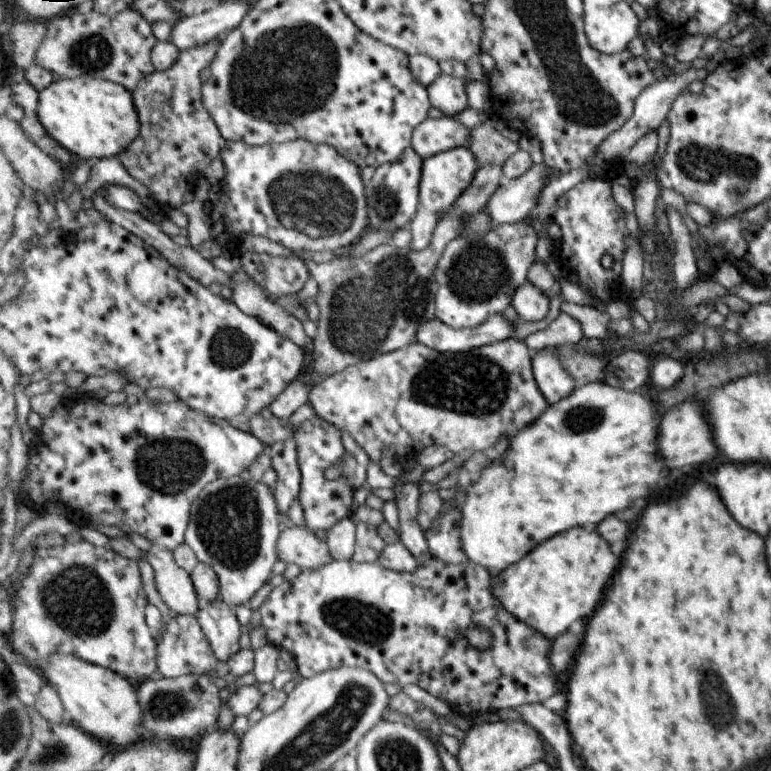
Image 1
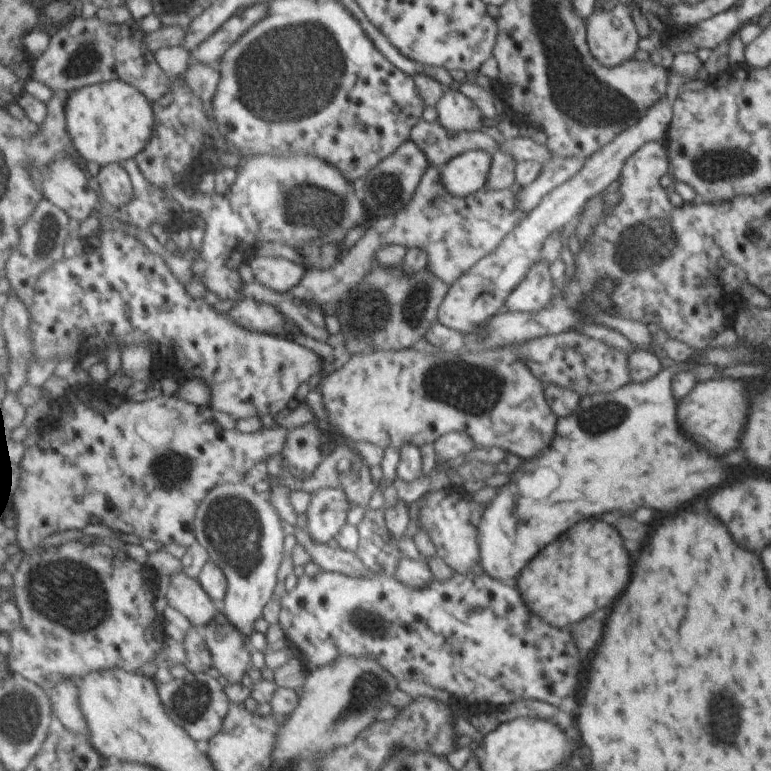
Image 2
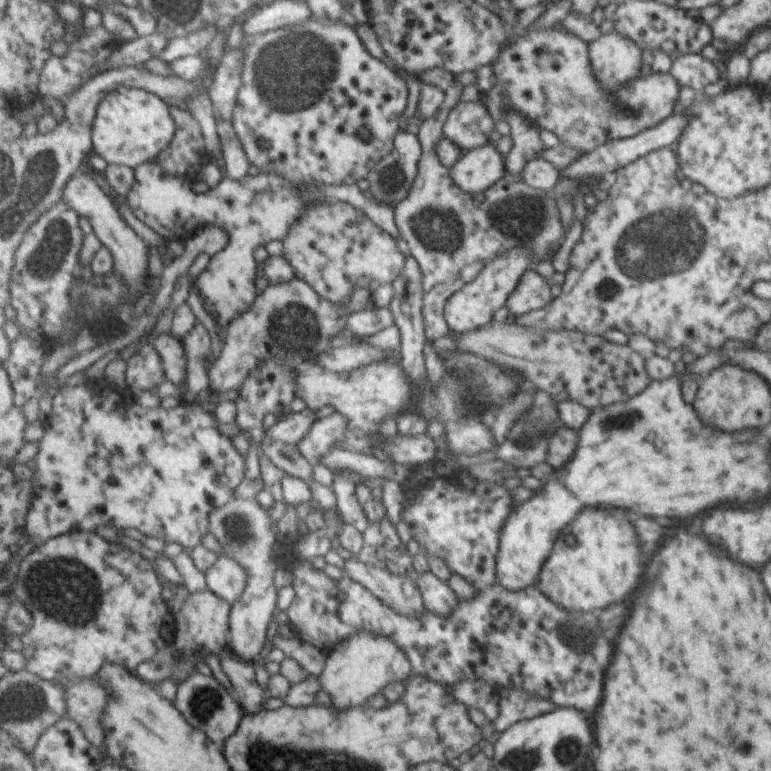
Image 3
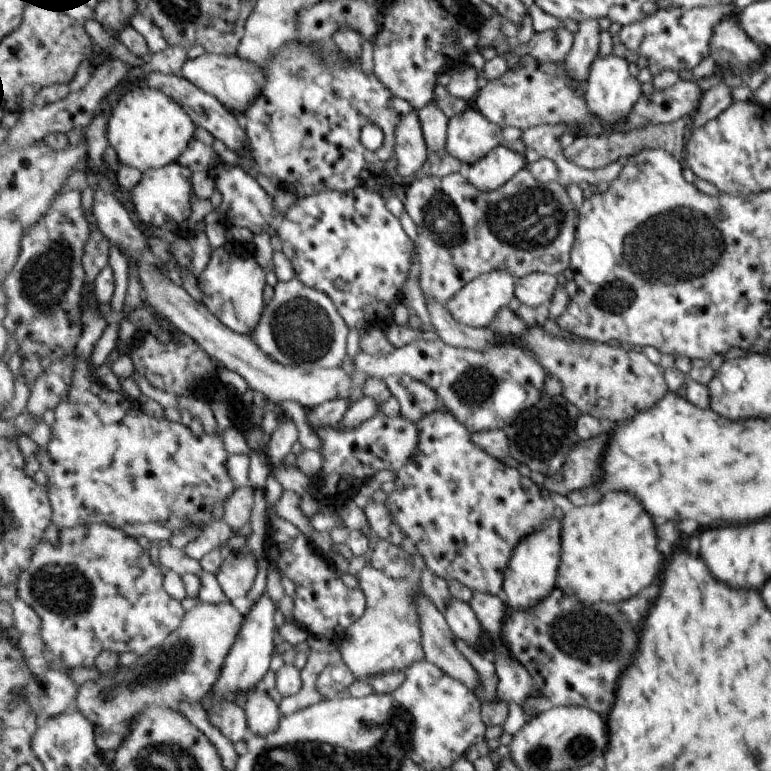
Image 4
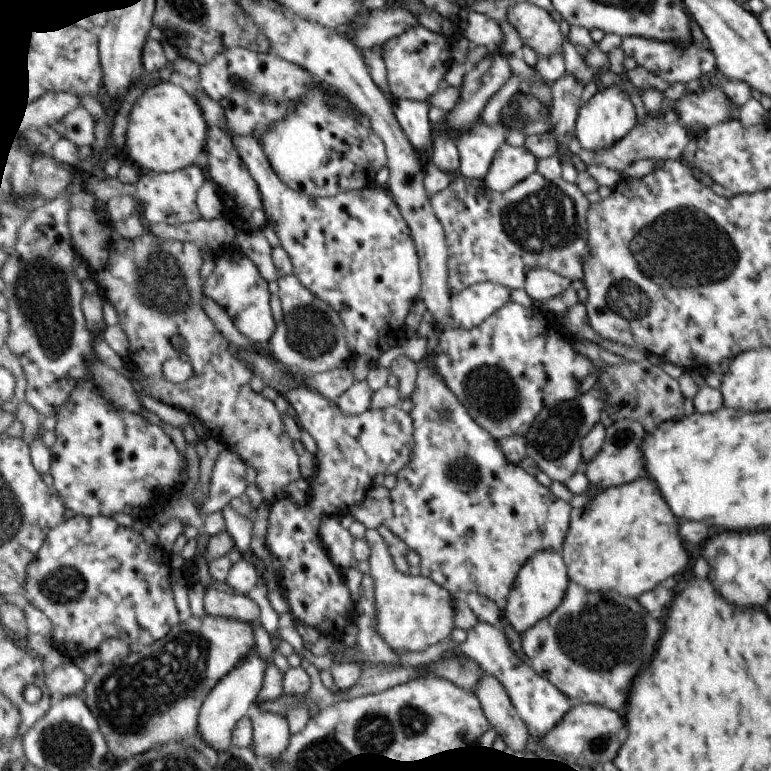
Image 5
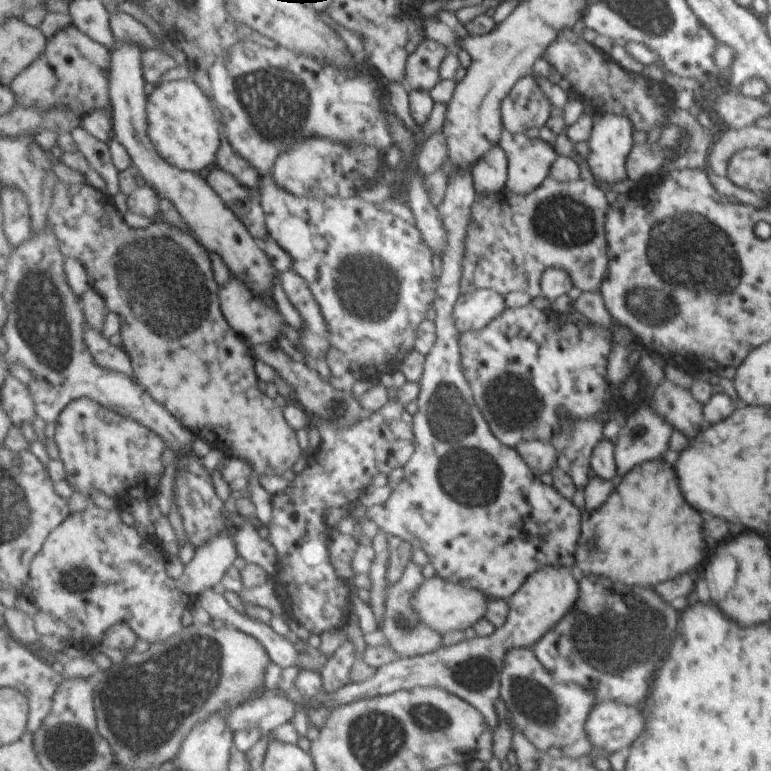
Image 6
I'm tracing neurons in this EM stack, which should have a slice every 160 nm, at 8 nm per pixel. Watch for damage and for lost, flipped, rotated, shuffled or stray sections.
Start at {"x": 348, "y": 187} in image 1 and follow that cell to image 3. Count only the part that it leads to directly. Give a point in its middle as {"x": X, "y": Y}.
{"x": 264, "y": 208}

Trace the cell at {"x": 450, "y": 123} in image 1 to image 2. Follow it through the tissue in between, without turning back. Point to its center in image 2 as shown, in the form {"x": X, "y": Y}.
{"x": 442, "y": 146}

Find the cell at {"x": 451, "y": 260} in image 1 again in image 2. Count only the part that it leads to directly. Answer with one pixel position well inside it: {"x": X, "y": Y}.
{"x": 484, "y": 290}

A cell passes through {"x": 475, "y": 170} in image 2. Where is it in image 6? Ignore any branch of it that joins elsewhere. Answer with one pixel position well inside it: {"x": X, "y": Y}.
{"x": 530, "y": 160}

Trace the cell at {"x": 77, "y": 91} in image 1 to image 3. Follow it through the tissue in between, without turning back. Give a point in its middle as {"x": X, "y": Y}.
{"x": 134, "y": 126}

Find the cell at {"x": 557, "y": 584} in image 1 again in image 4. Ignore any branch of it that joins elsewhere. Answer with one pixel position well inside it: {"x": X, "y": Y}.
{"x": 609, "y": 554}

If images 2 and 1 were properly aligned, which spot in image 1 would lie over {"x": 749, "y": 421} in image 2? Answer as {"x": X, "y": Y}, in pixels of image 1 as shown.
{"x": 749, "y": 421}

